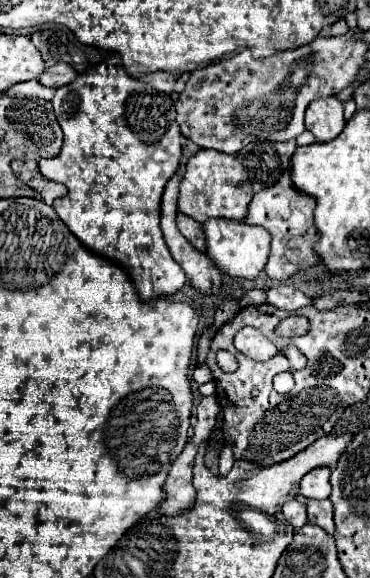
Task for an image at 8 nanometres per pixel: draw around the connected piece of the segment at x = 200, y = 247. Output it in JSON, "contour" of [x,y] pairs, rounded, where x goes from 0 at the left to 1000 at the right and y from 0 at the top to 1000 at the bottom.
{"contour":[[[481,370],[476,384],[481,384],[481,398],[492,401],[492,408],[497,408],[535,436],[551,436],[551,433],[557,433],[557,419],[551,419],[546,391],[541,391],[530,381],[519,381],[514,374],[497,374],[497,370]]]}

